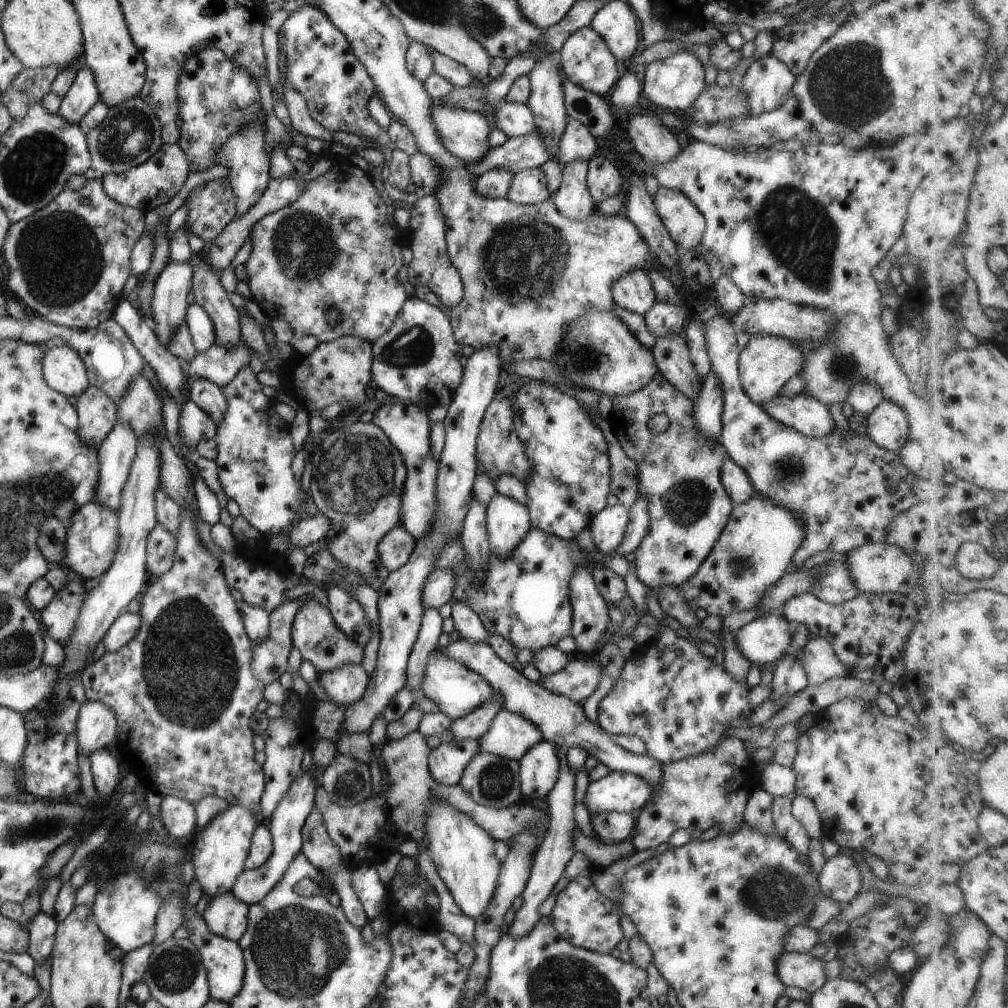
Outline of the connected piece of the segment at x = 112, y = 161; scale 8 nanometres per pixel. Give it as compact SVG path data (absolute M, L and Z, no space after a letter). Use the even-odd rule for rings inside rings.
M140 95L108 108L108 114L101 124L97 128L91 128L85 138L91 156L90 168L100 175L119 174L145 162L159 150L162 143L159 121Z

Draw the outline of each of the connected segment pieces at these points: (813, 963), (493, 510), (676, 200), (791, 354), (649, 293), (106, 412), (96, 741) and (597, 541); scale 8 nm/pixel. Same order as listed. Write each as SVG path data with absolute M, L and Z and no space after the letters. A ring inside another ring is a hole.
M784 951L775 958L775 974L783 986L797 986L811 994L826 981L823 963L809 953Z
M493 494L486 506L485 528L490 554L505 560L531 529L526 506L503 494Z
M658 186L652 201L676 249L679 252L694 250L705 230L705 220L691 201L685 198L685 194Z
M749 335L745 347L738 354L739 382L743 392L753 404L761 407L771 396L775 396L791 376L797 374L803 366L803 352L799 346L781 336Z
M630 270L612 282L611 298L621 310L637 313L641 316L656 301L655 291L644 270Z
M88 386L76 398L77 436L81 444L97 448L116 422L116 405L97 386Z
M86 700L80 706L75 722L77 754L89 756L97 748L116 745L117 720L113 710L99 700Z
M621 503L614 506L605 505L594 514L587 528L596 550L604 556L615 552L617 544L621 544L623 540L627 521L628 509Z

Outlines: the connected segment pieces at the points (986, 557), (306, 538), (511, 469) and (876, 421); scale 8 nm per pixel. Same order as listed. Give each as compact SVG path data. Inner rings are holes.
M965 542L959 546L957 563L959 573L969 580L992 577L999 567L999 560L978 542Z
M321 513L313 517L300 518L287 534L288 548L294 546L303 550L305 546L312 544L314 541L323 539L329 528L331 528L331 522Z
M507 397L499 400L493 399L487 405L478 426L474 458L479 470L483 474L487 474L491 483L501 474L513 476L522 483L529 476L531 466L529 466L527 456L525 456L525 448L523 448L523 444L517 438L517 432L513 428L513 410L511 410L511 402L507 400Z
M881 400L865 418L866 435L881 448L898 451L908 440L907 416L889 400Z

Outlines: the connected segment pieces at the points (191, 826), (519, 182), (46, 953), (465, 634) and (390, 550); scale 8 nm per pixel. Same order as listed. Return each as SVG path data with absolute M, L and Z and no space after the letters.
M167 795L161 797L159 818L173 840L189 842L197 830L195 810L186 800Z
M539 167L526 168L514 173L509 182L506 198L518 205L535 205L549 198L547 181Z
M41 910L31 918L26 932L29 938L27 954L33 959L34 966L49 962L53 955L56 921Z
M450 602L452 624L459 639L469 640L471 644L486 644L488 633L483 628L479 617L467 604Z
M393 526L378 542L379 562L385 570L393 572L409 560L413 547L413 536L403 526Z

